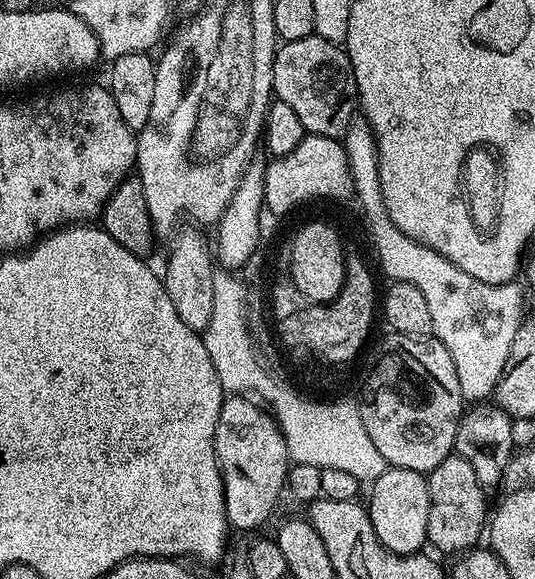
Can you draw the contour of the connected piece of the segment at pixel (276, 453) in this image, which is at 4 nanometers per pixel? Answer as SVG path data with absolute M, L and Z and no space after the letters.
M248 397L225 398L214 429L214 449L224 482L228 525L240 531L252 531L271 517L280 494L285 494L290 466L288 446L275 418L255 405Z

